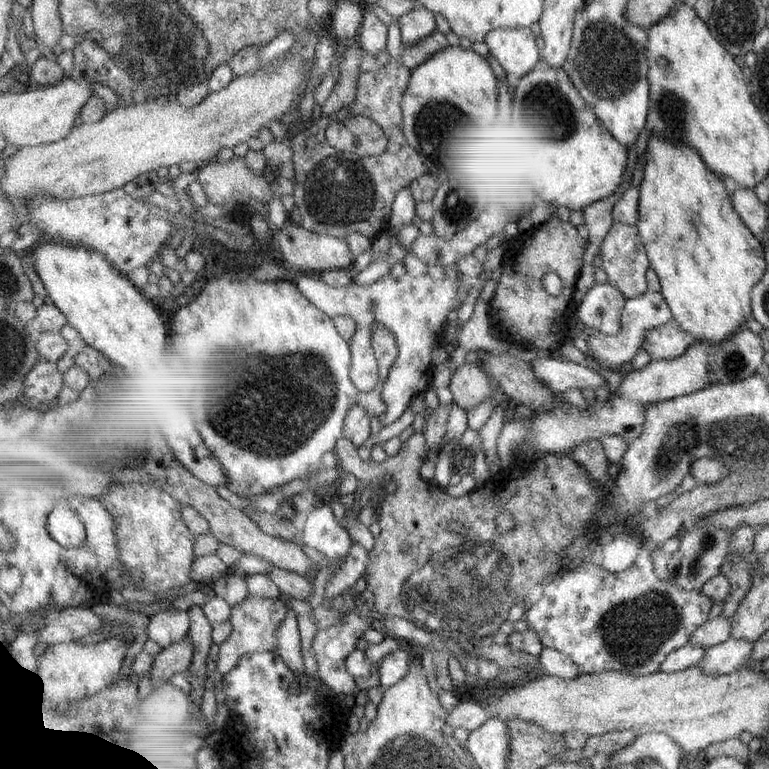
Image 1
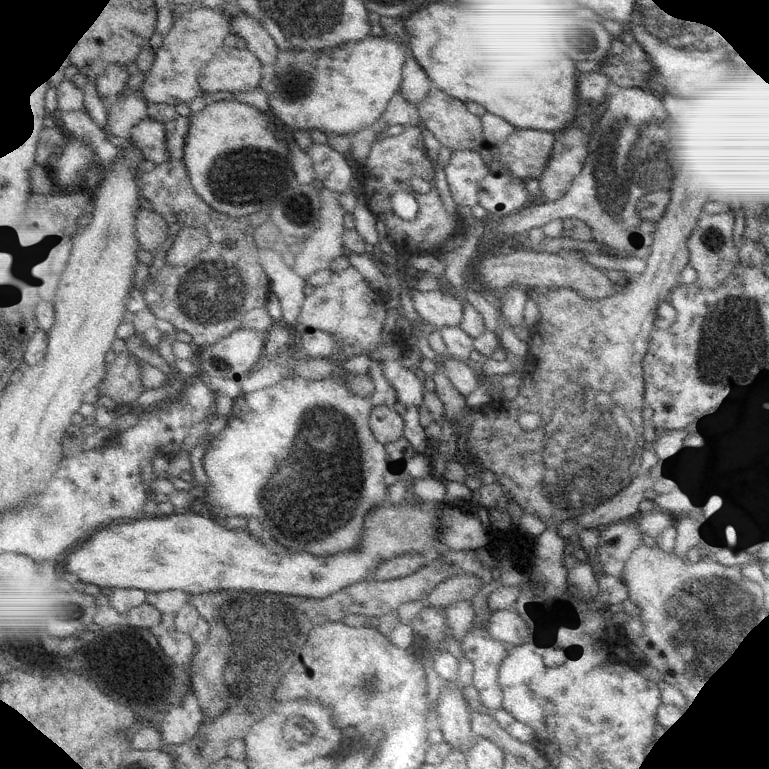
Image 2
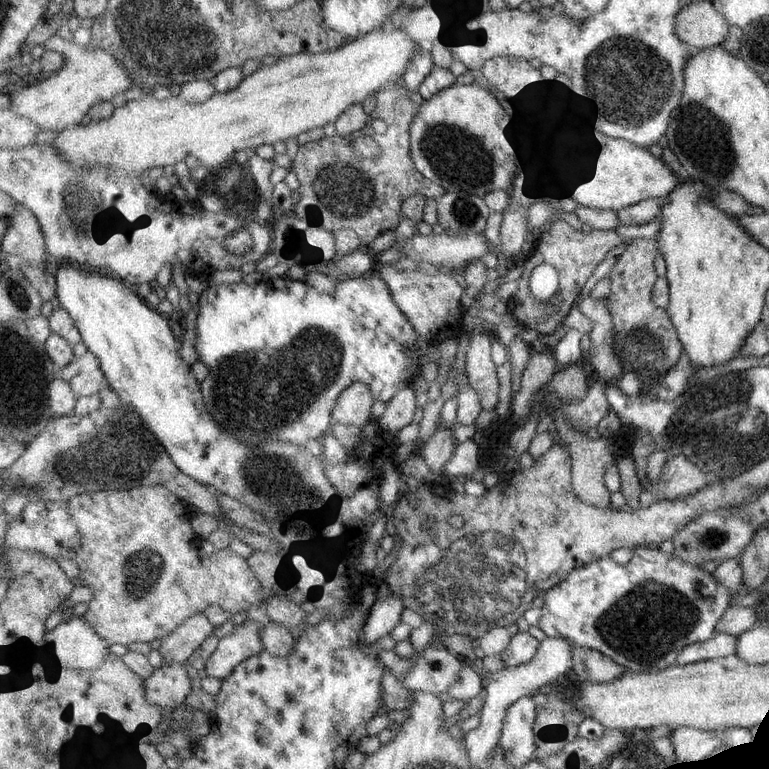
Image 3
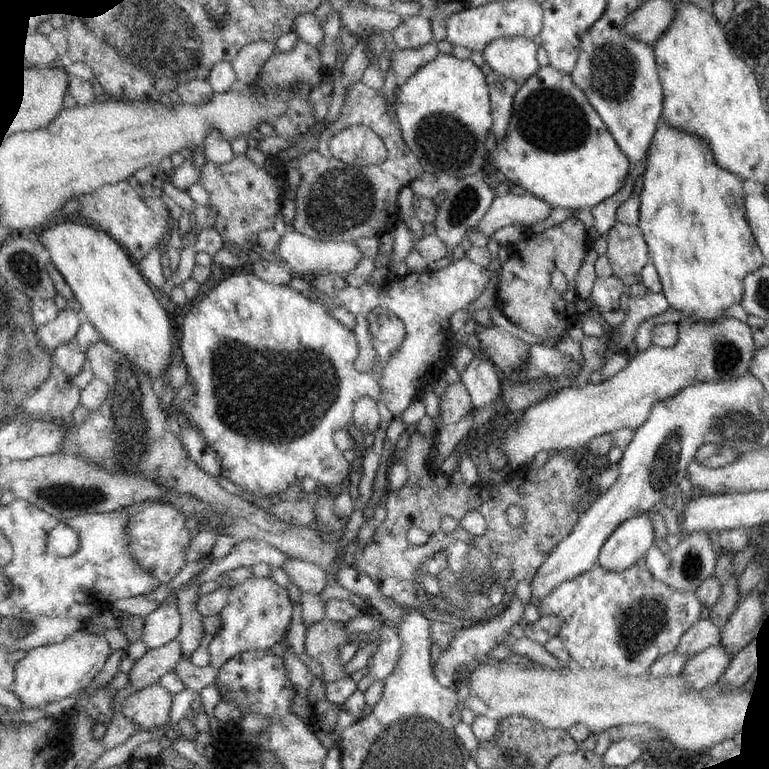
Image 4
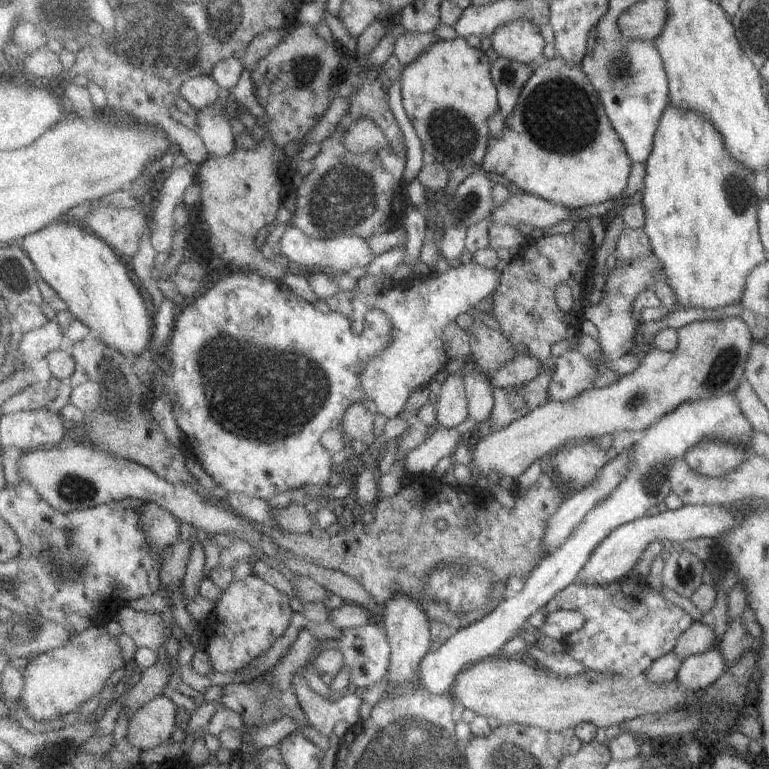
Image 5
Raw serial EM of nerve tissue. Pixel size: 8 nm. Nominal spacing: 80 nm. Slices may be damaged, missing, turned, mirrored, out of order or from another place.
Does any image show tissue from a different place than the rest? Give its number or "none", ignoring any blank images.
none

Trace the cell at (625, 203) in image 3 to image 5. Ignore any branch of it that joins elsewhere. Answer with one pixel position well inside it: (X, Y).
(559, 145)

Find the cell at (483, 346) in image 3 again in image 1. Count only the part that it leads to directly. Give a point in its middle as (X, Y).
(471, 384)

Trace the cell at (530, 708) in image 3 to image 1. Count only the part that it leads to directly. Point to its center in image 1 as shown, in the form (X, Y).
(490, 747)

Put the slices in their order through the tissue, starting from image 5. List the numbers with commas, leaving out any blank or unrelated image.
5, 4, 1, 2, 3

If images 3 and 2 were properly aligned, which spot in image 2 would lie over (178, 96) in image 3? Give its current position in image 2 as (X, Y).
(26, 369)

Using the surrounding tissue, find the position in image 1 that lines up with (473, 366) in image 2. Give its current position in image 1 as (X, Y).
(448, 446)

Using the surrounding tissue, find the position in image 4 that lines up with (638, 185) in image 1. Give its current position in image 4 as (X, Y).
(643, 189)

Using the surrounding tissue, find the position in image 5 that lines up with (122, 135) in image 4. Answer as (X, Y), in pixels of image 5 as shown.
(120, 144)

